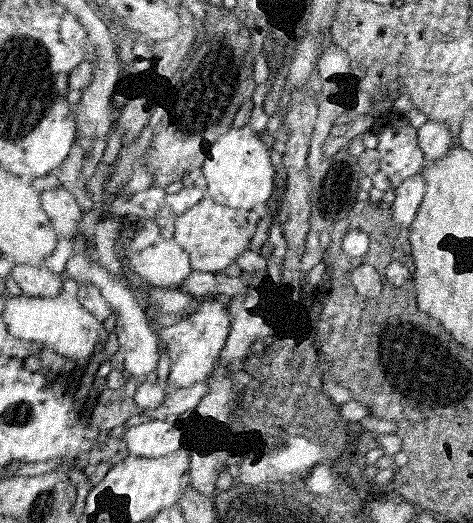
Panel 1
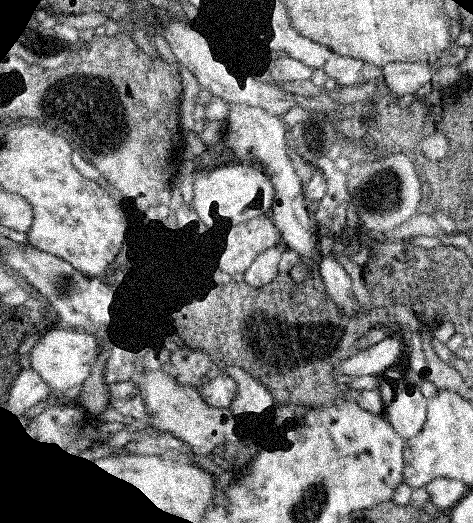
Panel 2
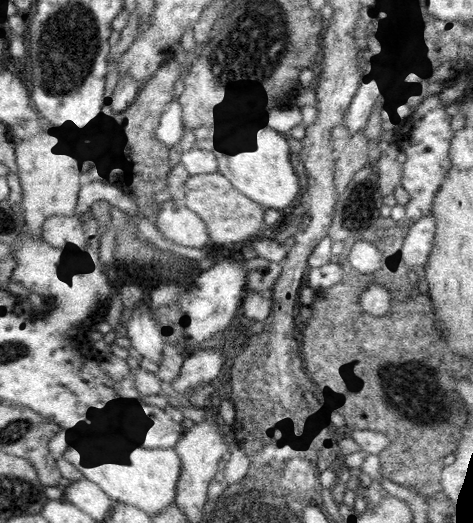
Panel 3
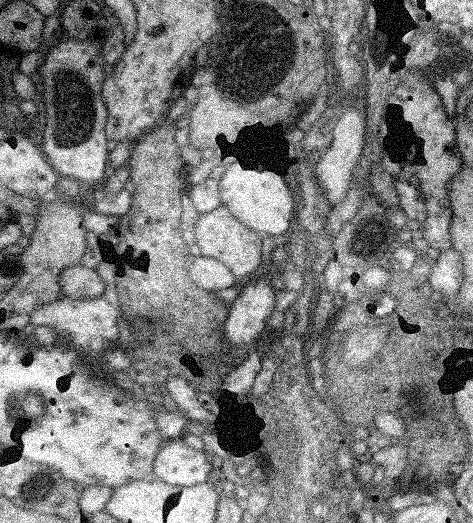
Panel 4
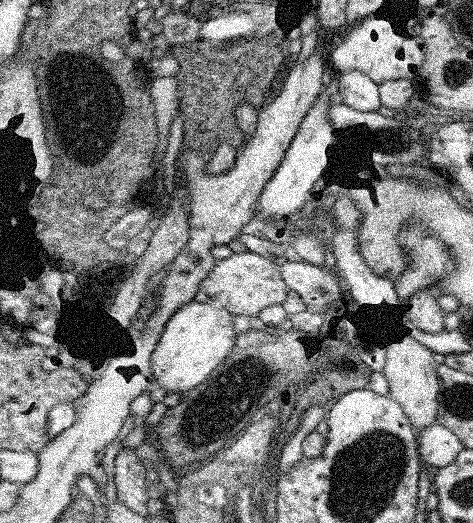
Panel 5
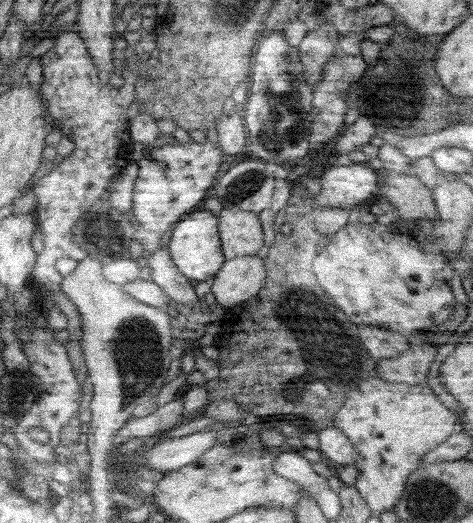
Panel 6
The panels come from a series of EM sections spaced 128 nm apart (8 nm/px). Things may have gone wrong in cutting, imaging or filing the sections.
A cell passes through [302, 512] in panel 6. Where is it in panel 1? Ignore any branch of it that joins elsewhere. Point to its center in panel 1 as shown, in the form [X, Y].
[152, 439]

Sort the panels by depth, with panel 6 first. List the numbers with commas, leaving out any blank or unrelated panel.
6, 2, 4, 3, 1, 5

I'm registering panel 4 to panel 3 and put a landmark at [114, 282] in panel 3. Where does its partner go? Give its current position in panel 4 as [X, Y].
[128, 318]

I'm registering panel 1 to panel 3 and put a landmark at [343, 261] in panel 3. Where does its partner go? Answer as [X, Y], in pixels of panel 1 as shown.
[335, 255]

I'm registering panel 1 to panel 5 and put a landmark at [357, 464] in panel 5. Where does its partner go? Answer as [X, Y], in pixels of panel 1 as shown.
[29, 87]

